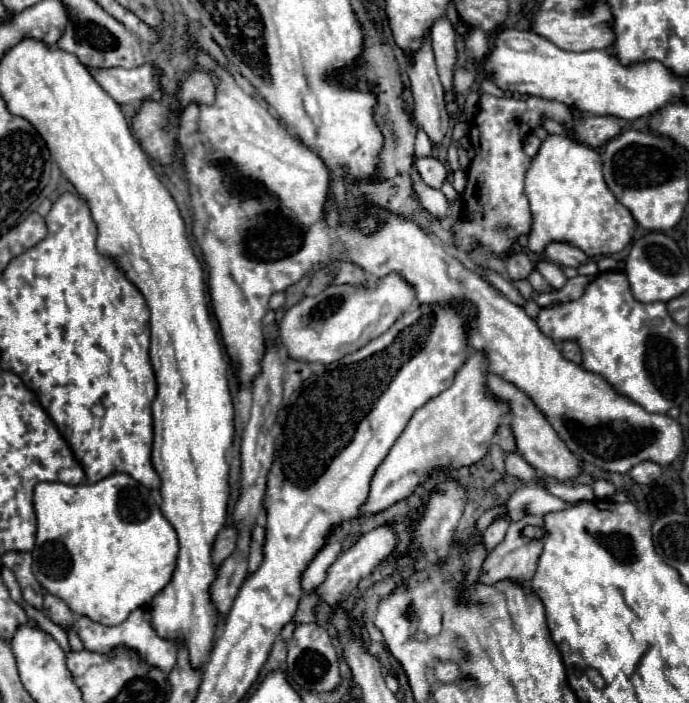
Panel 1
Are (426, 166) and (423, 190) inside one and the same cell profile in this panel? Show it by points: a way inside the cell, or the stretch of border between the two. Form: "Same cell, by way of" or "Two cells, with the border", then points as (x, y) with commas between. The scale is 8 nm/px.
Two cells, with the border (412, 167), (415, 167), (417, 169), (419, 176), (423, 179), (423, 182), (427, 184), (427, 186), (430, 186), (431, 188), (440, 189)

